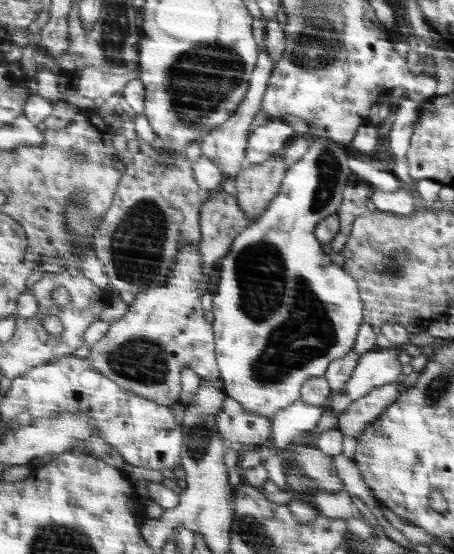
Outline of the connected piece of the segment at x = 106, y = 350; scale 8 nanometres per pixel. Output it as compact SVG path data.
M198 246L184 247L166 286L139 295L129 312L111 323L105 336L93 345L87 360L124 389L168 407L181 404L184 369L190 368L203 379L219 380L218 362L213 354L214 328L203 318L199 304L201 294L207 293L201 271Z

